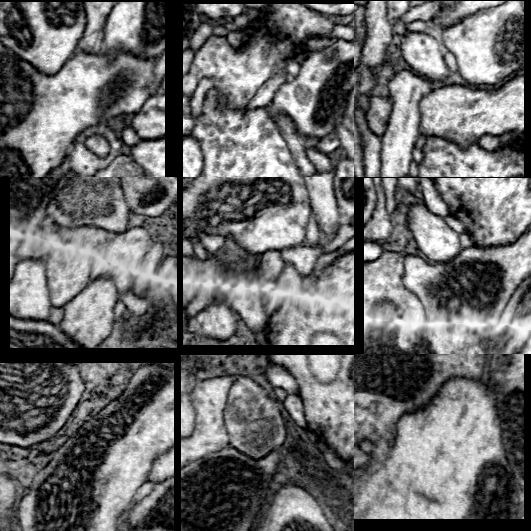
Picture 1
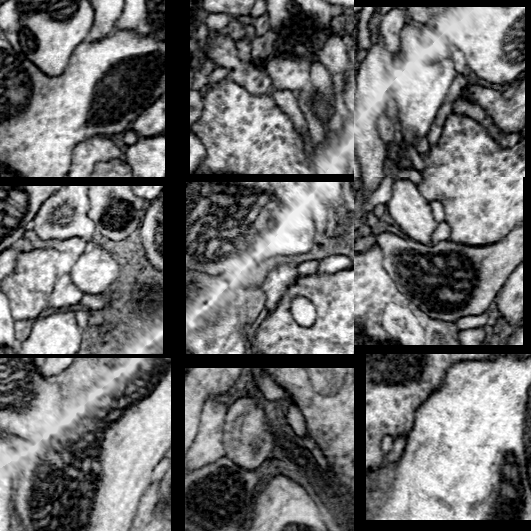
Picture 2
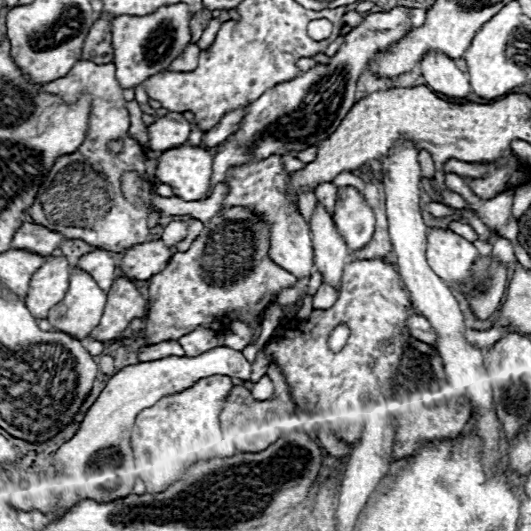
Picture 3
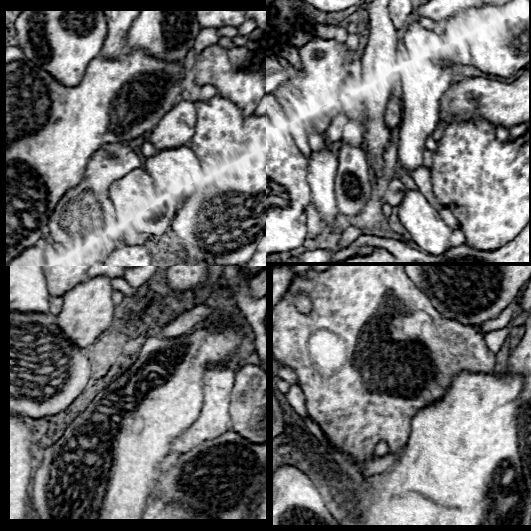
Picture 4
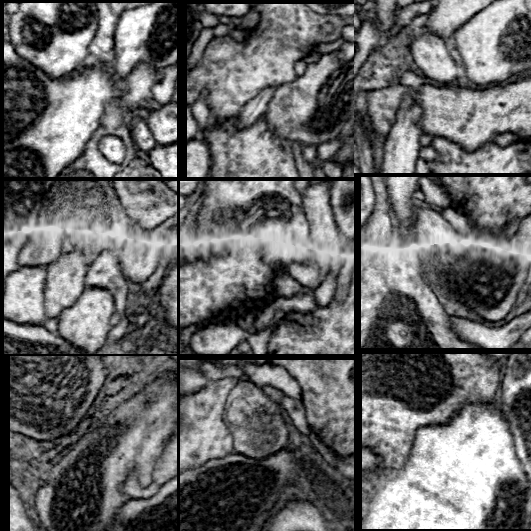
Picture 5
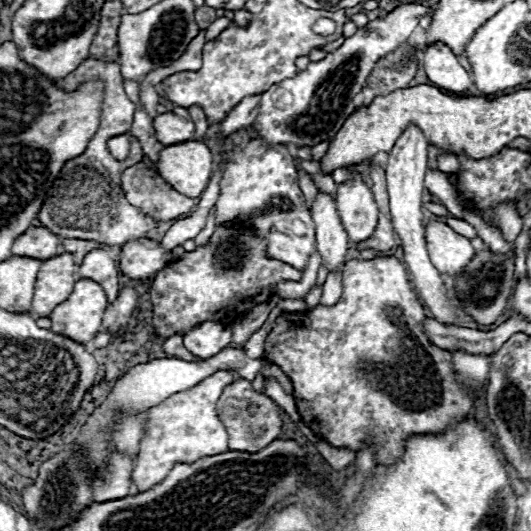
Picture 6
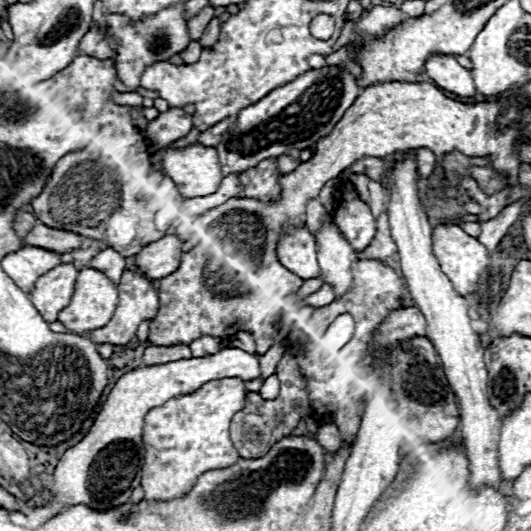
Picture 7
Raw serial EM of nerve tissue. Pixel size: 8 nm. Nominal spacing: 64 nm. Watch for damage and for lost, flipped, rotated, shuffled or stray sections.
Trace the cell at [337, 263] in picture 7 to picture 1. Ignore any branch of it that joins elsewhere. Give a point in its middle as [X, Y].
[320, 177]

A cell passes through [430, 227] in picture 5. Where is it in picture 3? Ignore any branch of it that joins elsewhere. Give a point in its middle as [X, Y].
[449, 255]

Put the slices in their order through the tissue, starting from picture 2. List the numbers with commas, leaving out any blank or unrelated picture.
2, 4, 1, 5, 6, 3, 7

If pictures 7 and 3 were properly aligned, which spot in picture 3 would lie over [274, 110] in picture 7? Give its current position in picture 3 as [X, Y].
[272, 114]

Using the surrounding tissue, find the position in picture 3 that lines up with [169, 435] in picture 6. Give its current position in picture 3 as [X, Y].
[164, 437]

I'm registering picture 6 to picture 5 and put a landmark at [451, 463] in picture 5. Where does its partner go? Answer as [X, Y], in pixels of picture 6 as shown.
[437, 466]

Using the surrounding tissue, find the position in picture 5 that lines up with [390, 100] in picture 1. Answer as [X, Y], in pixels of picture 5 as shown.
[395, 95]

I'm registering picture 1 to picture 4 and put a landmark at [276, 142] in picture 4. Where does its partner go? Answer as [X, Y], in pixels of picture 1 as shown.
[274, 153]

